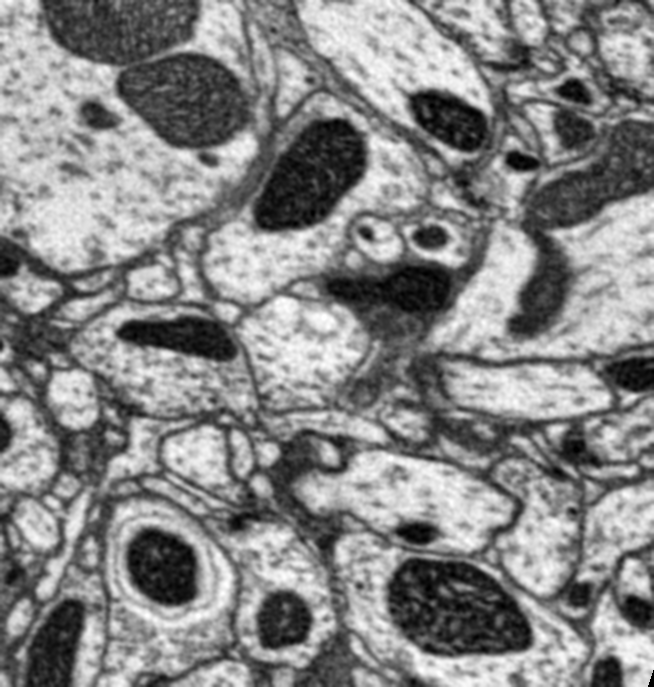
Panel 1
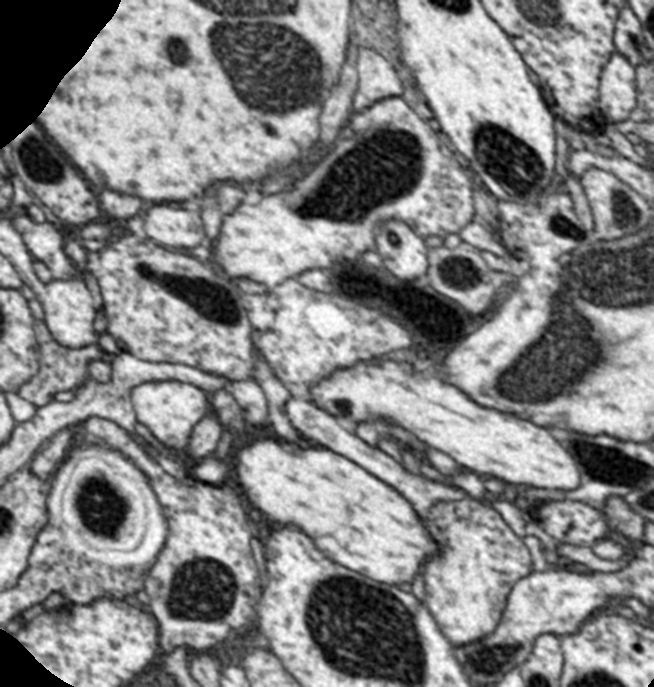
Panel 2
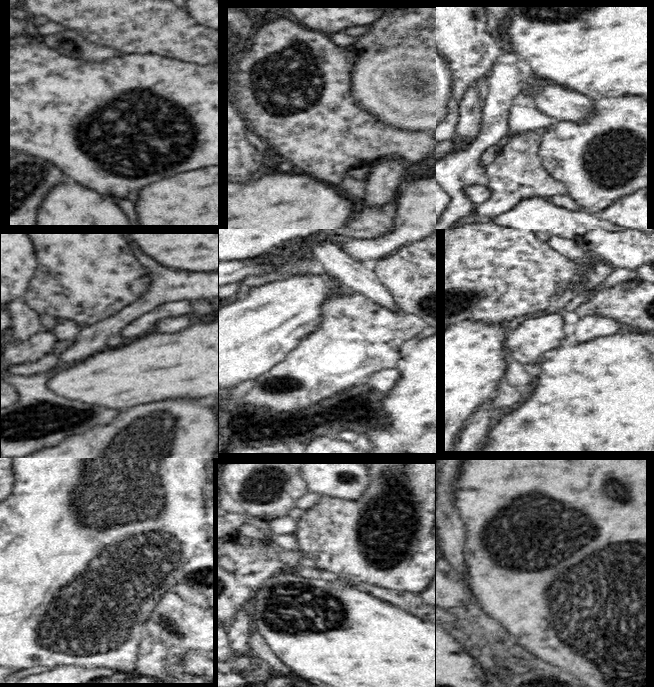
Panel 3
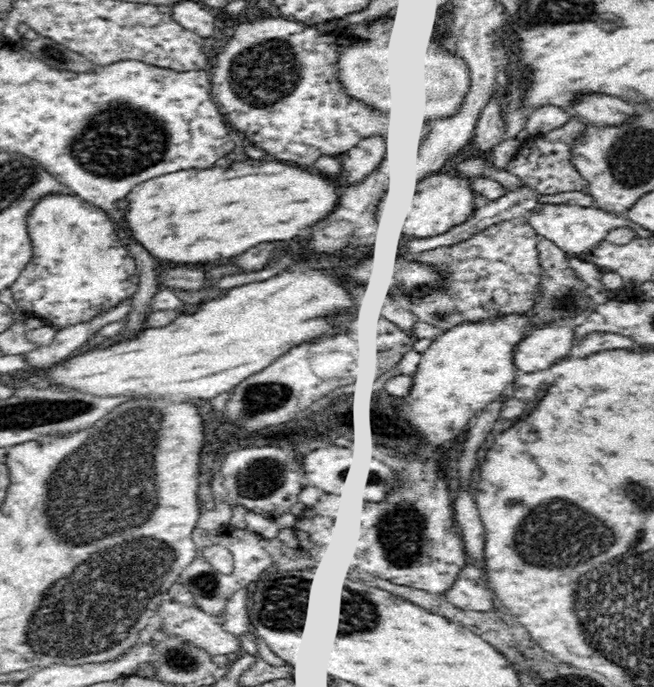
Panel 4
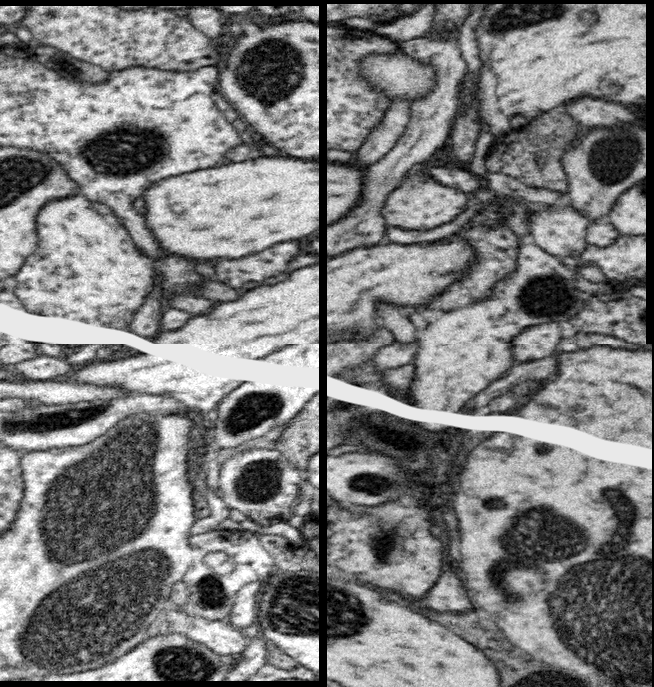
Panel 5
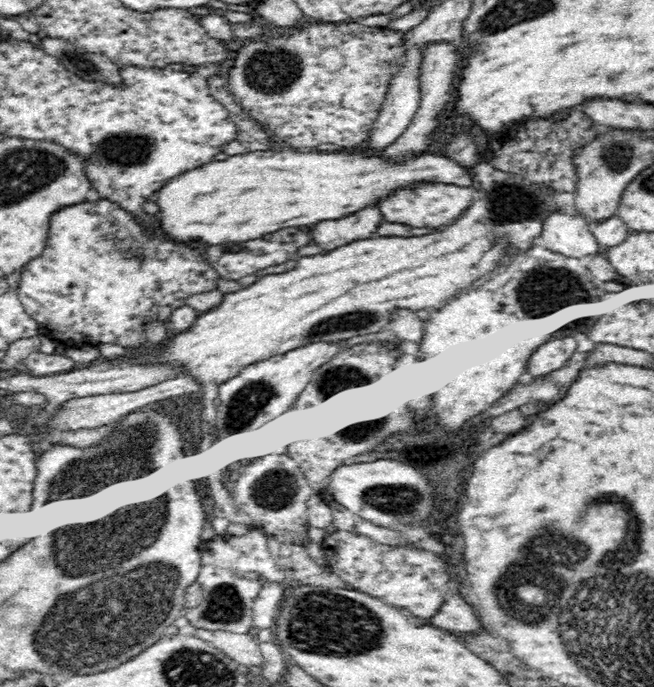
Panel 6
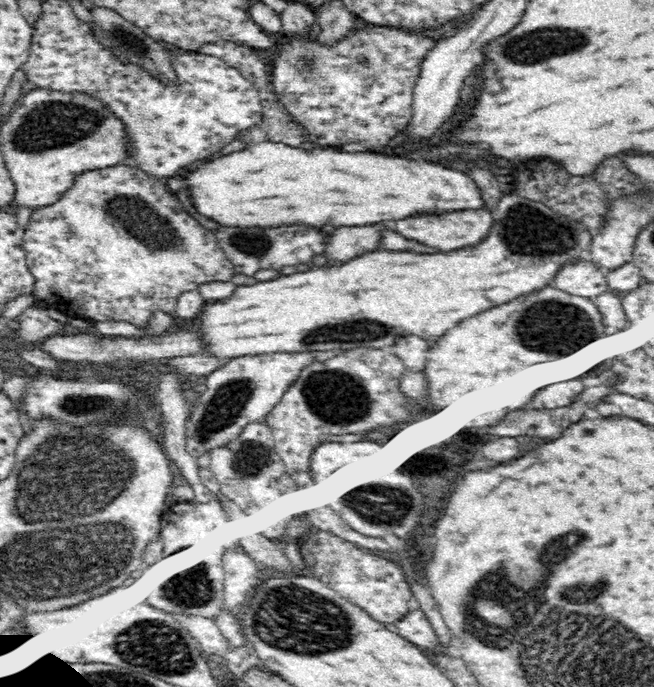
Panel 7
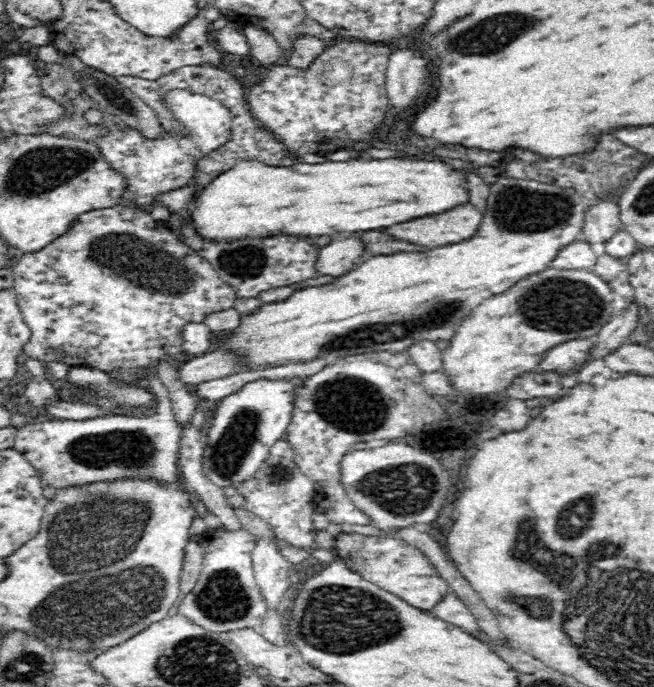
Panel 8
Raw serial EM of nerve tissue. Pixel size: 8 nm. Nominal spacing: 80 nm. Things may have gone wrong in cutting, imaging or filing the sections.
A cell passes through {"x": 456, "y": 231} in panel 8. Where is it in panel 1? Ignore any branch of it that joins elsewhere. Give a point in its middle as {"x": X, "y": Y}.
{"x": 199, "y": 454}

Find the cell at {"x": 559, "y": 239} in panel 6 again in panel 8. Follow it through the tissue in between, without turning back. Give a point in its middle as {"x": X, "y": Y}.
{"x": 578, "y": 256}

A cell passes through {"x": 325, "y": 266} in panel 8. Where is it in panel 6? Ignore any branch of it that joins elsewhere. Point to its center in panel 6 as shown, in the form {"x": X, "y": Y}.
{"x": 328, "y": 236}

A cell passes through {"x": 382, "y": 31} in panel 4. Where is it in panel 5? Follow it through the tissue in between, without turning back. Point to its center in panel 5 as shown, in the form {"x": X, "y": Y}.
{"x": 400, "y": 77}

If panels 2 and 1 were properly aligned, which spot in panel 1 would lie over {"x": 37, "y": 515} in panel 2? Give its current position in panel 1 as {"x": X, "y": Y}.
{"x": 103, "y": 595}

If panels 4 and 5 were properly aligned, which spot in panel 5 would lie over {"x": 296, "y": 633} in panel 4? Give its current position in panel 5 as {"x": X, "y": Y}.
{"x": 301, "y": 631}

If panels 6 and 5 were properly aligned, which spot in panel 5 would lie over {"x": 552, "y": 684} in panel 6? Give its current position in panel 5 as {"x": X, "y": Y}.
{"x": 543, "y": 668}

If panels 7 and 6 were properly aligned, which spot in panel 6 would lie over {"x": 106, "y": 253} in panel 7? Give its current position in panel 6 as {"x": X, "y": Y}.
{"x": 99, "y": 289}

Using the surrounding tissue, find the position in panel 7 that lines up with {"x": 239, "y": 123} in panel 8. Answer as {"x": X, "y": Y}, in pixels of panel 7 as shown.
{"x": 266, "y": 102}

